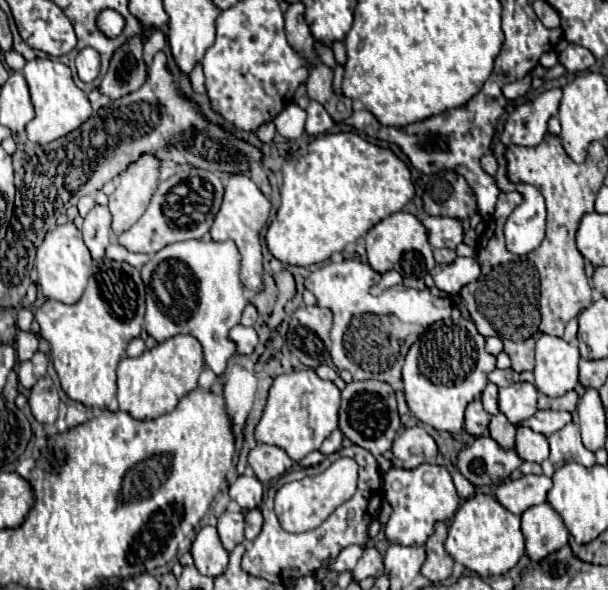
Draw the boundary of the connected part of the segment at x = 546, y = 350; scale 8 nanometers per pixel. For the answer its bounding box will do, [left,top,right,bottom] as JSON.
[535,334,579,398]

